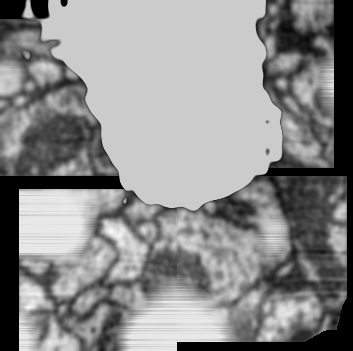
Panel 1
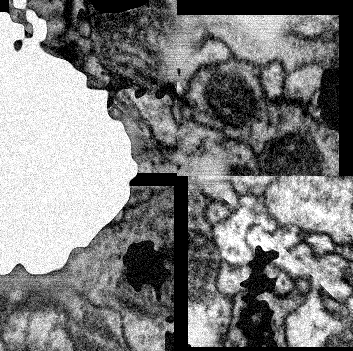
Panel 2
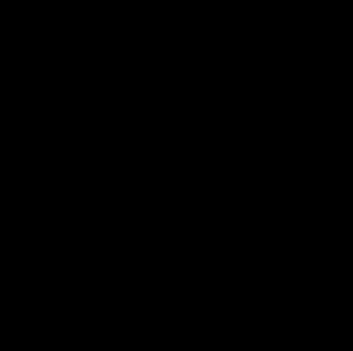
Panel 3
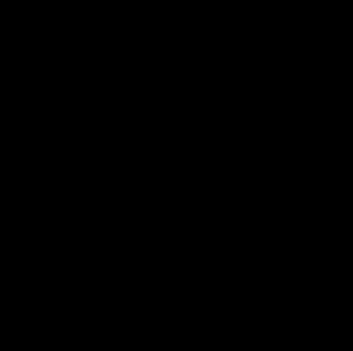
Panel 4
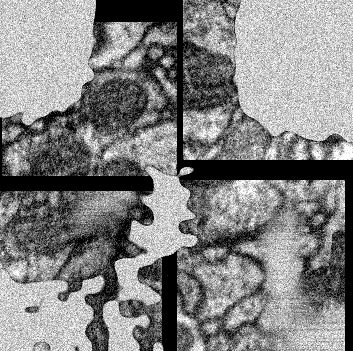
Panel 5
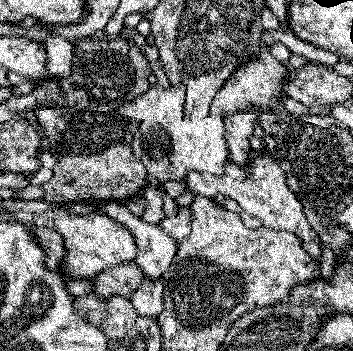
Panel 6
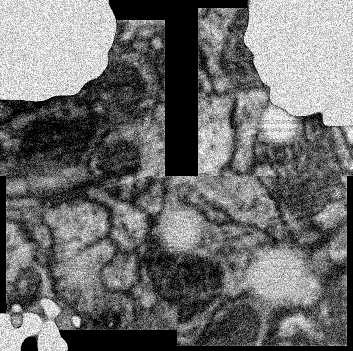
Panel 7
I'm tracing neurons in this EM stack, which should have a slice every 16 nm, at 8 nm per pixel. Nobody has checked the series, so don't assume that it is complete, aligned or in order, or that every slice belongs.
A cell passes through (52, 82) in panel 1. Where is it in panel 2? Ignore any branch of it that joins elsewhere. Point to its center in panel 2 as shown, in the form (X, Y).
(300, 85)

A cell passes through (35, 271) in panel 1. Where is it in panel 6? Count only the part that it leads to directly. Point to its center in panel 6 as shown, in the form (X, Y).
(51, 241)

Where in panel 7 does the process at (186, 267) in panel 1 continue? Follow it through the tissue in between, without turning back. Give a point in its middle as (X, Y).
(186, 266)

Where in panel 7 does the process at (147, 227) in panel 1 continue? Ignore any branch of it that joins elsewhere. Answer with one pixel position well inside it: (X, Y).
(149, 202)

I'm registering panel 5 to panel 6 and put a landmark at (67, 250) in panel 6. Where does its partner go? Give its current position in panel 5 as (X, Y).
(205, 294)

